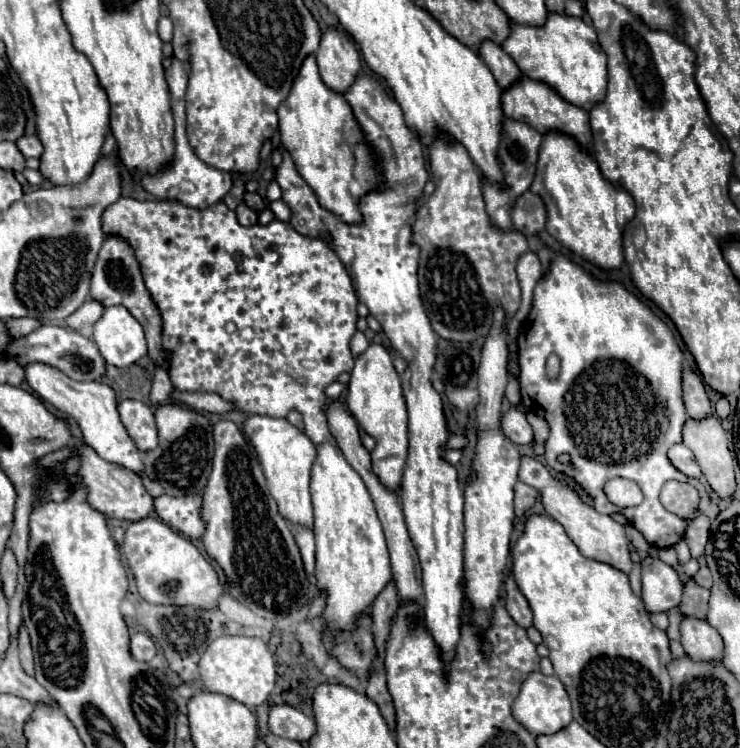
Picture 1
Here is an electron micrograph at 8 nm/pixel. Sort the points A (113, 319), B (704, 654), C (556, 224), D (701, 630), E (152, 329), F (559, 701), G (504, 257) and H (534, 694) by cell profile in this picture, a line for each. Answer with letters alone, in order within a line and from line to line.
A
B D
C
E
F H
G

